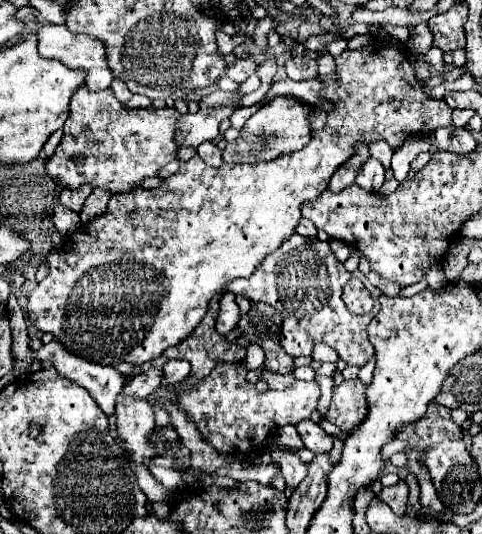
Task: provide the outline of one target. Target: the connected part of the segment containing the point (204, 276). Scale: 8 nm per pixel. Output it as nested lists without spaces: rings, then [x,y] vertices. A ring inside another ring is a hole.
[[[373,41],[355,51],[345,49],[335,57],[335,65],[335,73],[319,75],[323,81],[319,97],[331,101],[335,111],[327,113],[325,127],[313,131],[311,141],[301,151],[265,163],[223,163],[221,167],[209,167],[199,155],[193,155],[157,189],[137,187],[129,193],[113,195],[103,215],[81,223],[77,231],[65,237],[61,249],[47,255],[45,265],[49,273],[35,287],[27,303],[27,319],[33,327],[53,333],[73,353],[99,365],[115,365],[121,361],[141,365],[151,361],[167,347],[183,341],[197,327],[197,321],[207,313],[213,293],[233,279],[253,275],[257,265],[293,235],[301,219],[301,205],[317,199],[329,187],[331,175],[355,153],[357,143],[369,145],[383,139],[395,151],[409,137],[417,137],[419,133],[425,137],[437,127],[453,125],[447,103],[423,91],[405,49],[385,41]]]

